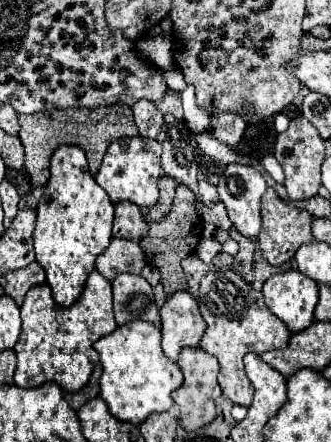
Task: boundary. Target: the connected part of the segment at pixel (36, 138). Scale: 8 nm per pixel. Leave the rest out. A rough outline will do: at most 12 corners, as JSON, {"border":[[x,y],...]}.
{"border":[[127,105],[19,115],[33,187],[57,145],[85,149],[91,175],[111,141],[135,137]]}

